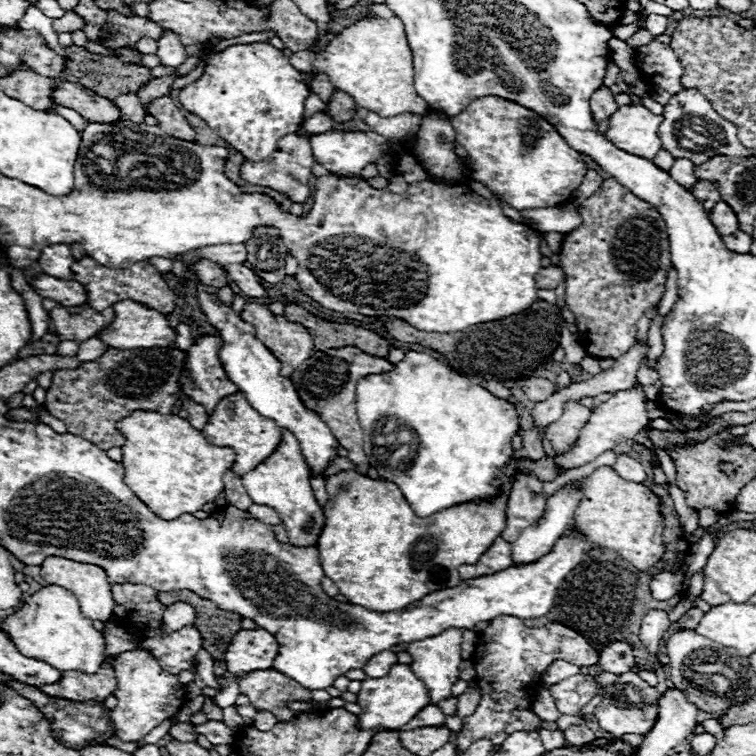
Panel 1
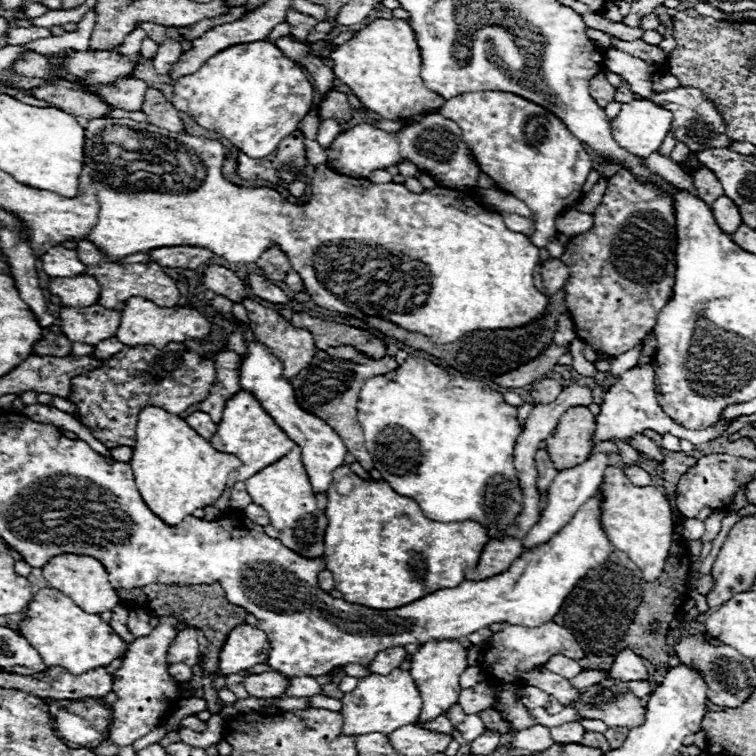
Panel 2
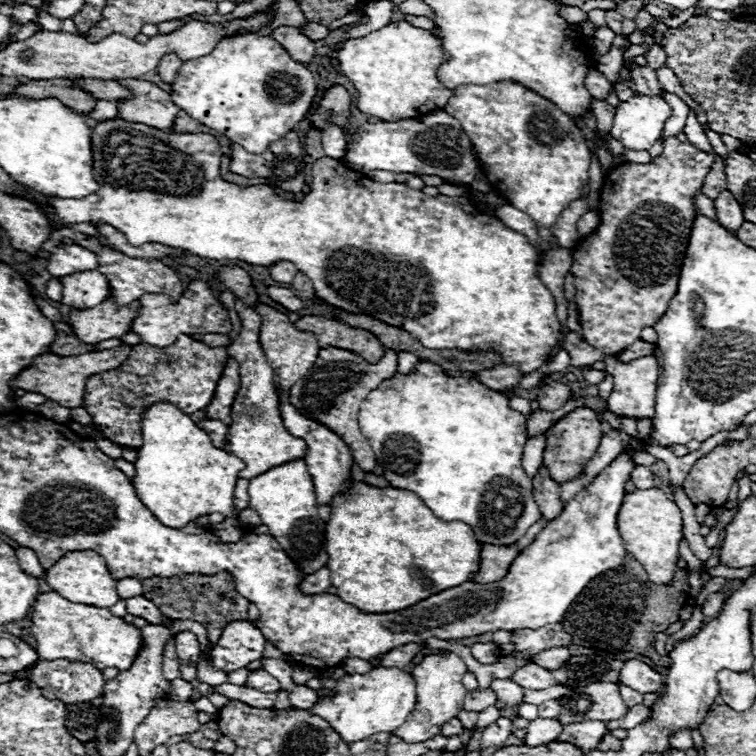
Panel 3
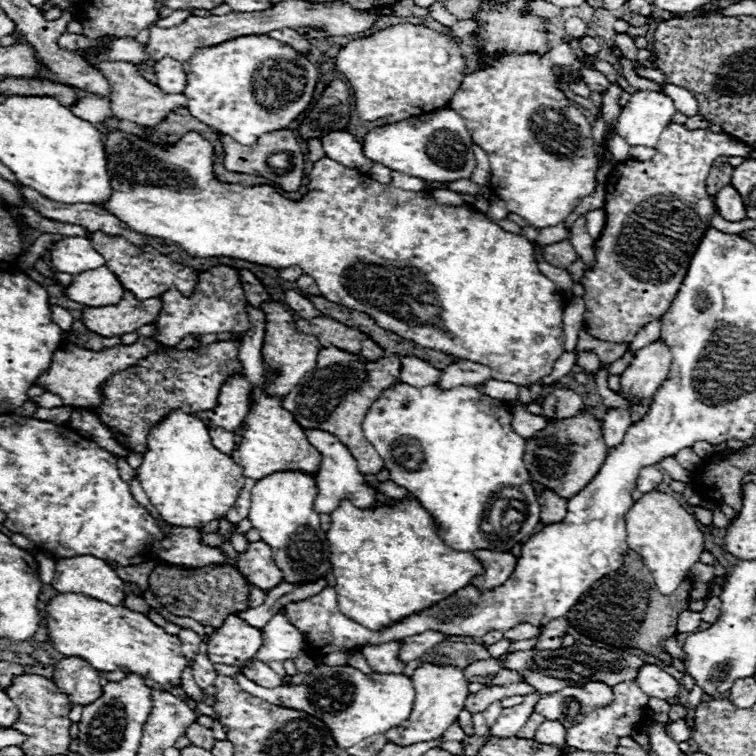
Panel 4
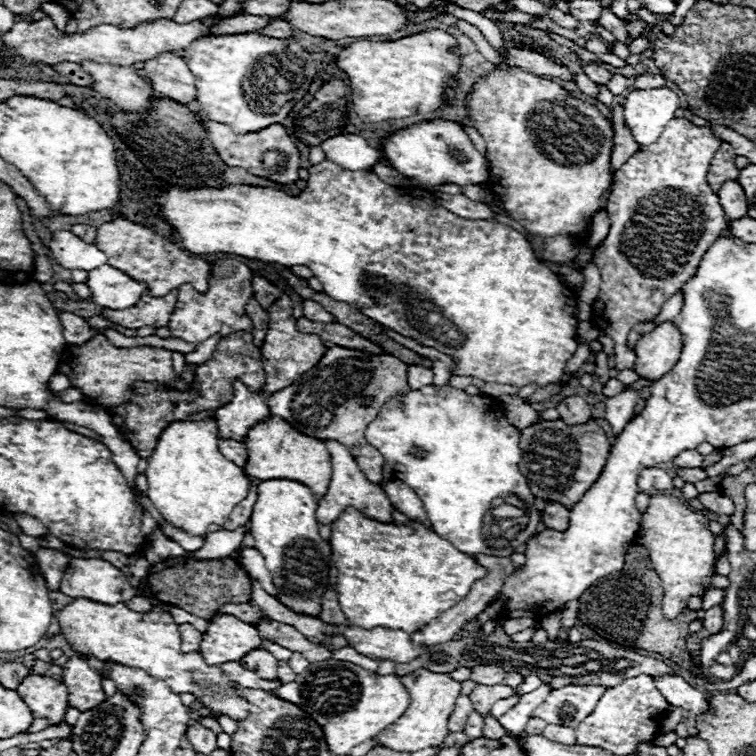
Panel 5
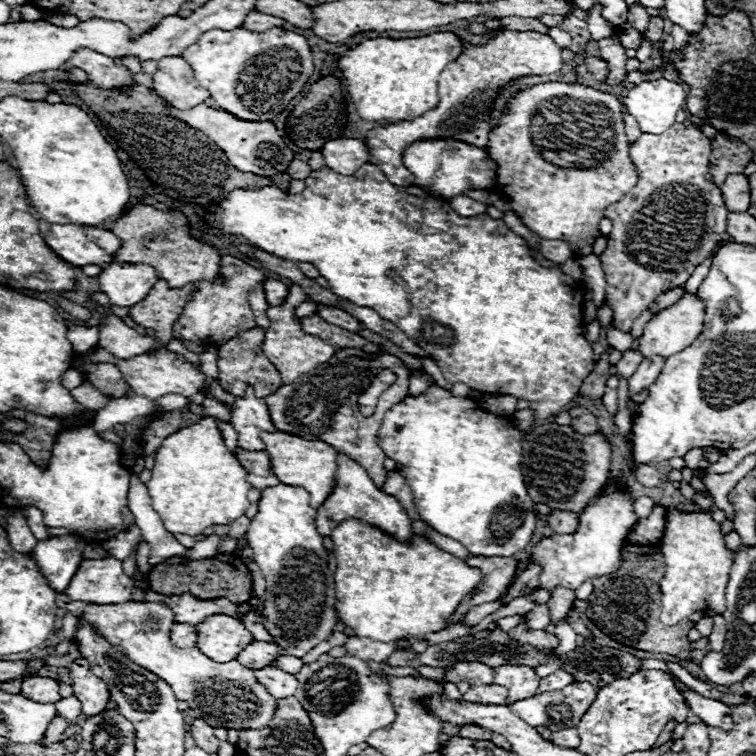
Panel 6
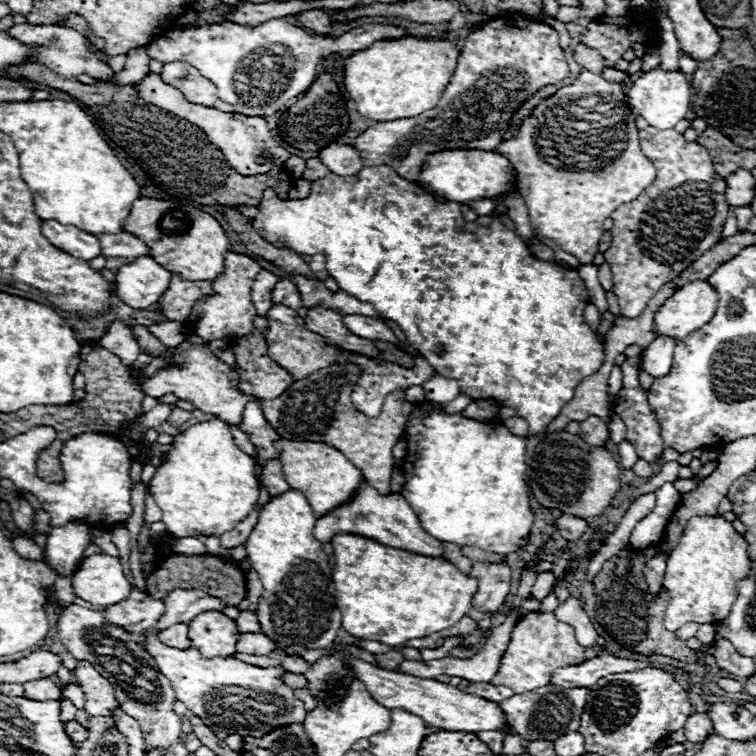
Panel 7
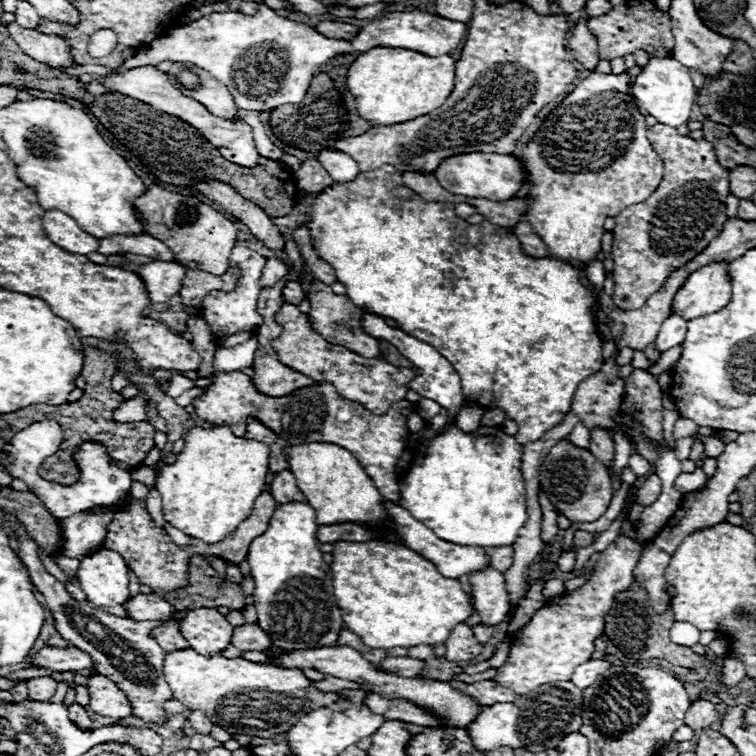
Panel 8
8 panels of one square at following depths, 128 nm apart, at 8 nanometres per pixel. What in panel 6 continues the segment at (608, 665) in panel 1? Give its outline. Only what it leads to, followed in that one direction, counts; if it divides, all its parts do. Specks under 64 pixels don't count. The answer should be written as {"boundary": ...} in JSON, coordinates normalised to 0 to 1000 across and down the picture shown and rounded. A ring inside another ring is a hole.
{"boundary":[[[902,915],[902,921],[907,923],[915,942],[926,952],[931,952],[937,960],[947,960],[947,963],[955,963],[955,966],[968,966],[971,952],[968,952],[968,937],[966,934],[960,934],[950,926],[931,923],[921,915]]]}

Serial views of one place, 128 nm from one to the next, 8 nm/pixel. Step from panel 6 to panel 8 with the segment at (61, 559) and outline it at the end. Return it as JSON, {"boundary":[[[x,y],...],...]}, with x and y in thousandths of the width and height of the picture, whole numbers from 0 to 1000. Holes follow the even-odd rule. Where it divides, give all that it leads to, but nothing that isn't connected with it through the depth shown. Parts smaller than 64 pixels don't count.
{"boundary":[[[116,675],[114,680],[98,680],[82,688],[85,722],[79,725],[82,735],[108,738],[127,730],[143,706],[143,693],[151,688],[153,675]]]}

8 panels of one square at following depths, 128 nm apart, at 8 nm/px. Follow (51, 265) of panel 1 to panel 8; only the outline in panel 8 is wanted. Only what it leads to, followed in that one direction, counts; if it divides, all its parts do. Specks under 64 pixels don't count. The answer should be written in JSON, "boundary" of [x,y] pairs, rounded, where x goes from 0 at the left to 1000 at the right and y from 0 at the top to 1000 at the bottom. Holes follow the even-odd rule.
{"boundary":[[[61,278],[56,299],[58,299],[58,307],[63,310],[63,315],[74,325],[85,328],[87,333],[114,339],[114,336],[130,331],[132,317],[114,310],[111,304],[106,304],[103,296],[98,294],[98,288],[93,288],[90,283],[85,283],[79,278]]]}

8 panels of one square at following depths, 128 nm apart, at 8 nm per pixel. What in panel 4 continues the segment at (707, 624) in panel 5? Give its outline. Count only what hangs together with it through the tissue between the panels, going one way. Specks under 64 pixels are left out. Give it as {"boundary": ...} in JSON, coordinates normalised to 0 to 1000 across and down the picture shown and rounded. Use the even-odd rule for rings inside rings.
{"boundary":[[[939,791],[934,794],[934,804],[926,810],[929,812],[929,820],[937,823],[937,825],[944,825],[952,815],[952,794],[950,791]]]}

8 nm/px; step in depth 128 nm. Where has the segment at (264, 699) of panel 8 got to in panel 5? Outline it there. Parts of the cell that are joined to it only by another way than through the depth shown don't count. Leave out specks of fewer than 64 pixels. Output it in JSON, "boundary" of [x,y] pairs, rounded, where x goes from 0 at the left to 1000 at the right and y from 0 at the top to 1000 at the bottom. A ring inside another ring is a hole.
{"boundary":[[[103,791],[77,810],[77,823],[82,839],[101,862],[119,862],[135,876],[148,873],[153,878],[185,884],[198,894],[217,899],[233,918],[251,915],[259,921],[259,929],[267,929],[270,937],[278,937],[280,950],[296,944],[315,955],[331,944],[331,929],[310,915],[312,902],[304,899],[291,881],[272,878],[265,862],[246,865],[238,860],[235,825],[220,807],[206,799],[201,799],[198,810],[177,810],[167,799],[146,802]]]}

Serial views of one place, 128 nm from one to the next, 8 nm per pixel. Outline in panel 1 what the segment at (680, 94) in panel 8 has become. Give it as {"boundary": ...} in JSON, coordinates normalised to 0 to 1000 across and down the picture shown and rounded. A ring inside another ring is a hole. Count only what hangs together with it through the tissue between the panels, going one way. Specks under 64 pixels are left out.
{"boundary":[[[849,138],[820,140],[807,153],[807,169],[802,172],[802,183],[831,204],[862,212],[870,198],[876,198],[876,185],[870,180],[876,159],[876,151],[862,151]]]}

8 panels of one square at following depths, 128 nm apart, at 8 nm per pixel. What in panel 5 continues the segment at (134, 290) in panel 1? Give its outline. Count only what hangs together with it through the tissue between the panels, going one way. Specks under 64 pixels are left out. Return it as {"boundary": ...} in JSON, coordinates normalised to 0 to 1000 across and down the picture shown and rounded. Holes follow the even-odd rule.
{"boundary":[[[153,288],[148,294],[140,294],[130,302],[130,317],[127,328],[132,328],[143,339],[143,349],[164,357],[169,365],[175,365],[183,373],[196,376],[196,389],[214,392],[235,381],[238,376],[254,376],[262,386],[275,384],[275,368],[278,368],[278,347],[251,336],[241,325],[235,325],[230,317],[222,317],[212,310],[206,310],[201,302],[193,302],[183,294],[175,294],[169,288]]]}

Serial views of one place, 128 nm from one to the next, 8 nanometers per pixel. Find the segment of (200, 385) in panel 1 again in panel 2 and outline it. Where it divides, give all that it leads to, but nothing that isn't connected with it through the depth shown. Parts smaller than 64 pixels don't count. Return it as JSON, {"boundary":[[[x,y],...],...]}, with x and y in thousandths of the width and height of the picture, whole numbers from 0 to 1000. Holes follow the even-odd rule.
{"boundary":[[[304,463],[272,468],[286,479],[286,500],[278,516],[278,524],[262,534],[267,545],[275,545],[280,556],[288,561],[294,553],[294,542],[299,532],[317,519],[317,471]]]}

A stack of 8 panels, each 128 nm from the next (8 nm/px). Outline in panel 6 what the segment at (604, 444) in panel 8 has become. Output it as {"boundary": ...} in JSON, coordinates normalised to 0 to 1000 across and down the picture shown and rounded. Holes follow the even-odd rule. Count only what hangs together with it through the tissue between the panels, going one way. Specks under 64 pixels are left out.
{"boundary":[[[757,540],[754,550],[757,550],[757,566],[765,574],[791,574],[794,571],[791,553],[780,542],[775,542],[775,540]]]}

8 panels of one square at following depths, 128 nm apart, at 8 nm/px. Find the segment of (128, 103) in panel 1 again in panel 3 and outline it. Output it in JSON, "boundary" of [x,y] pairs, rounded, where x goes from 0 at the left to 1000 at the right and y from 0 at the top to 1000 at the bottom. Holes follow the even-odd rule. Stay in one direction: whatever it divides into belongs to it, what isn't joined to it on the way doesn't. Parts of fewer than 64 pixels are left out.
{"boundary":[[[130,103],[103,106],[101,114],[114,119],[116,124],[122,124],[124,130],[132,130],[132,132],[159,132],[159,130],[172,127],[172,122],[167,116],[161,116],[156,108],[135,108]]]}

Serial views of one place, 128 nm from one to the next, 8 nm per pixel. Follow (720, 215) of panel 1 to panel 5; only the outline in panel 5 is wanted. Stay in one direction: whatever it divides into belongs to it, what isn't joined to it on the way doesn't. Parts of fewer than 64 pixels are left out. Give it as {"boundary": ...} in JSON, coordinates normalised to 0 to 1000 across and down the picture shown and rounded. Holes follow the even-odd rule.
{"boundary":[[[976,238],[958,241],[955,249],[950,251],[950,262],[952,262],[955,275],[958,275],[963,288],[981,288],[981,286],[987,286],[987,280],[989,280],[987,257],[984,257],[984,251],[981,251]]]}

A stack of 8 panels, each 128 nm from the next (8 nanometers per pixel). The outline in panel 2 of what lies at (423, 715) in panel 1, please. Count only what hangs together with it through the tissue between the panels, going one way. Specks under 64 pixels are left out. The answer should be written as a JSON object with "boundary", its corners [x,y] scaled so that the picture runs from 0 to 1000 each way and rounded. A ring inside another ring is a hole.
{"boundary":[[[582,947],[577,955],[566,955],[563,963],[574,966],[574,968],[582,968],[582,971],[598,971],[601,968],[601,960],[595,958],[595,952],[590,947]]]}

